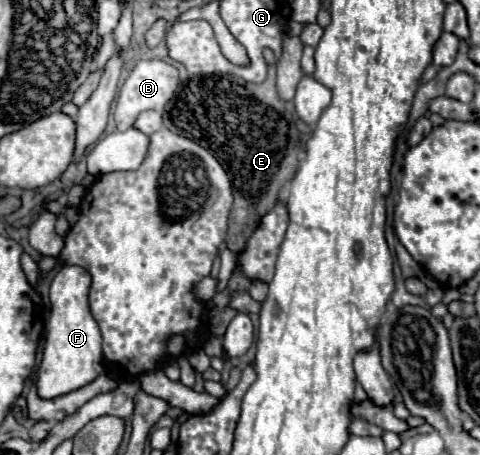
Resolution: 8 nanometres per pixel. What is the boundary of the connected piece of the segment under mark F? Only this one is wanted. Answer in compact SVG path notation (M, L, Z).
M62 265L50 283L52 313L46 323L48 335L36 379L38 395L42 395L42 399L54 399L58 395L76 391L94 381L104 371L102 337L88 307L88 289L90 273L78 265Z

